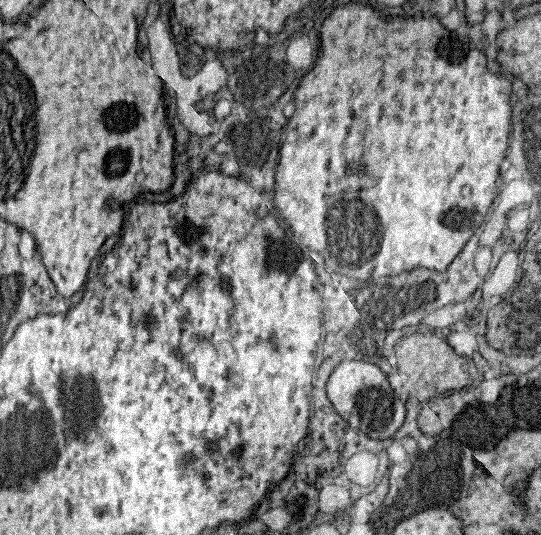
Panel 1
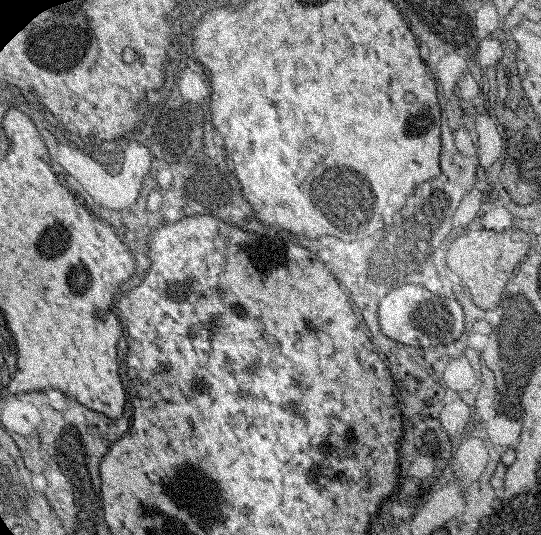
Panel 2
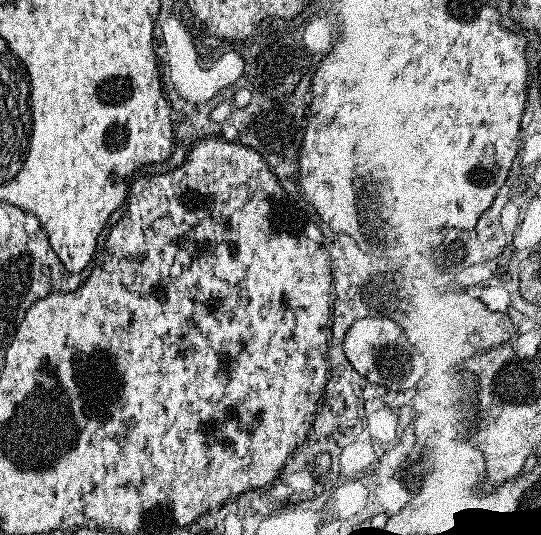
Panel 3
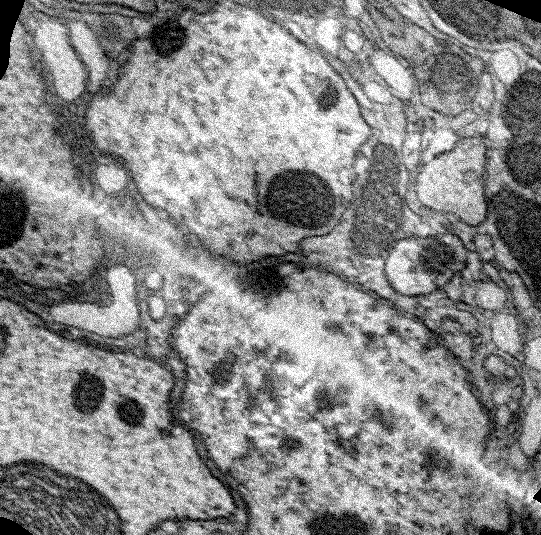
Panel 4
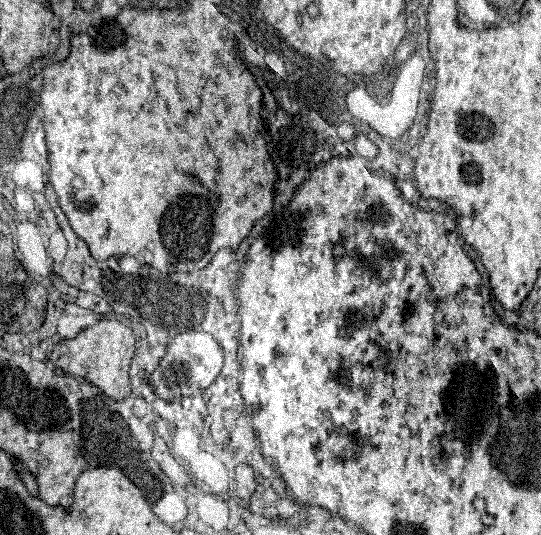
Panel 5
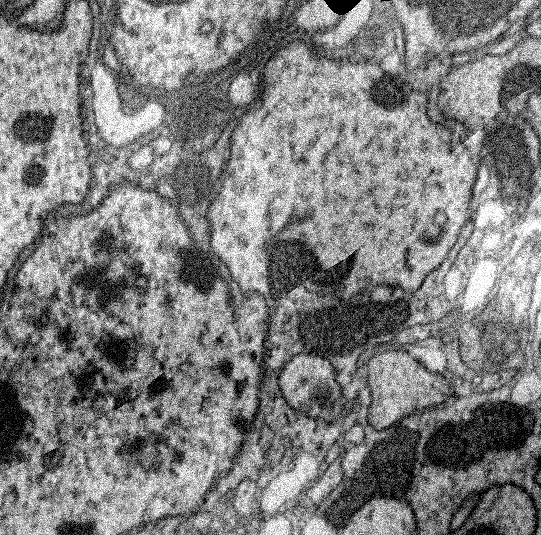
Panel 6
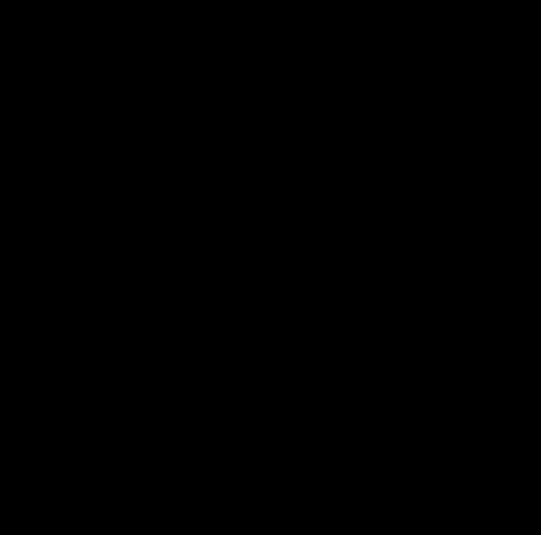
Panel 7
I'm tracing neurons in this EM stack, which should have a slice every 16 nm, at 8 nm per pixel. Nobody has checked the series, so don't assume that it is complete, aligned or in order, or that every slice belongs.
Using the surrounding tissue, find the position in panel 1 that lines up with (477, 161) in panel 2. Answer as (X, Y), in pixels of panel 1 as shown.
(481, 283)

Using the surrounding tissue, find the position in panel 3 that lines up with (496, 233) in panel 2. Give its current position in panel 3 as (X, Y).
(487, 309)

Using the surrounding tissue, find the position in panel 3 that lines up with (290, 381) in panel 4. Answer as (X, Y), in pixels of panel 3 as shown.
(216, 265)

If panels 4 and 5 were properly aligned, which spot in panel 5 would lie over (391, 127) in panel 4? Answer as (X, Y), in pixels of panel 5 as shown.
(82, 274)

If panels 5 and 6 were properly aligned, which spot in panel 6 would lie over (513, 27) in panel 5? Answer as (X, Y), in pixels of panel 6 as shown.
(5, 25)

